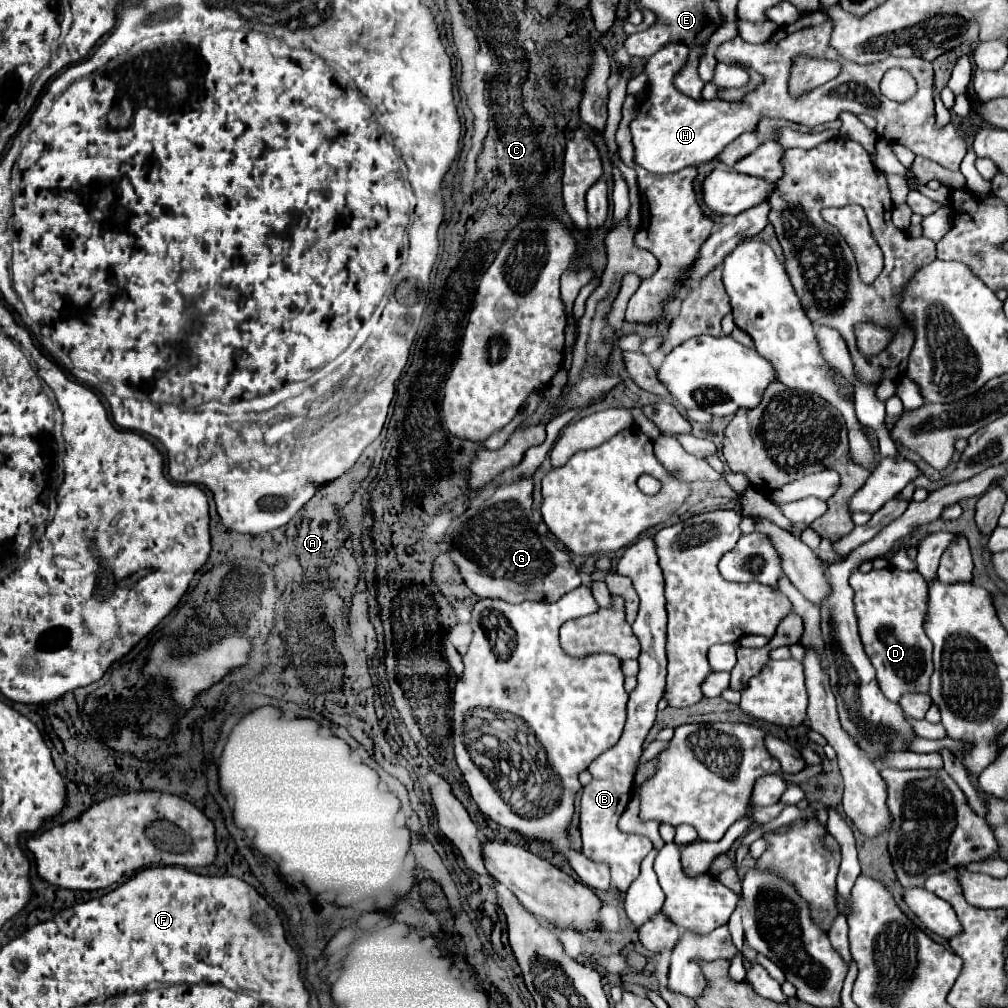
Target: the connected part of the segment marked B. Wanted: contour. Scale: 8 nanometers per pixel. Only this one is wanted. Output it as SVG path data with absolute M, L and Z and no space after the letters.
M643 535L635 545L631 545L621 561L617 563L617 573L627 575L633 581L633 587L641 599L637 619L633 623L633 633L637 635L641 643L641 655L639 655L639 675L637 675L637 689L629 695L627 703L627 723L625 731L615 747L599 755L591 765L589 771L593 775L593 781L583 787L581 795L581 835L583 835L583 855L597 863L607 863L611 869L611 885L615 885L619 891L627 891L629 885L639 877L641 861L647 857L647 853L653 849L653 843L649 837L623 833L617 827L619 817L625 811L625 805L631 799L631 785L637 771L637 763L643 755L643 741L649 733L649 729L655 723L657 715L657 703L663 695L665 677L667 677L667 655L665 655L665 641L667 641L667 611L665 611L665 585L661 567L657 563L655 543L651 535Z

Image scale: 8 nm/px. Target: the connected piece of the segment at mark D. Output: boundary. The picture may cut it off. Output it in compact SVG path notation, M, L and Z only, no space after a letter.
M889 565L885 569L871 569L869 573L855 569L849 577L849 585L855 593L853 603L859 637L875 667L883 695L897 703L903 693L927 693L929 677L933 673L933 643L923 629L927 613L927 581L917 575L917 571L901 571Z

